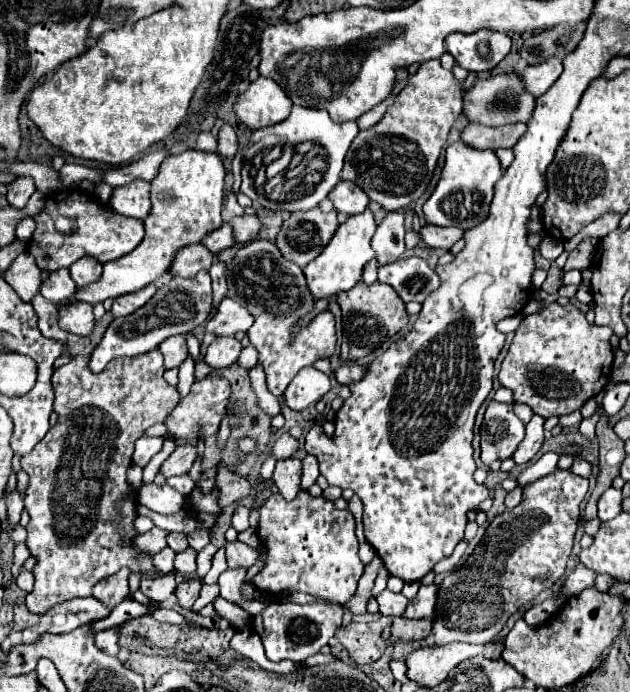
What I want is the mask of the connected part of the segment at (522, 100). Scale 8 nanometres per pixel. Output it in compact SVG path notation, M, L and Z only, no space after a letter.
M517 72L511 74L499 74L487 80L479 80L473 88L465 92L465 108L469 120L477 120L487 126L499 126L499 124L513 124L513 122L527 122L527 118L533 112L535 98L523 90L521 80L517 78Z

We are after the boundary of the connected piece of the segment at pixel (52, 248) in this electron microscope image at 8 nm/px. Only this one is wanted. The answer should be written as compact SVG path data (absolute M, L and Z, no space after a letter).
M63 188L51 194L43 210L37 216L33 216L37 228L29 242L29 254L35 258L41 270L53 272L57 268L69 268L83 256L93 256L101 264L105 264L109 260L117 260L129 254L133 248L137 248L137 244L141 244L145 234L141 220L127 218L109 210L91 192L79 188L75 188L75 204L71 202L71 198L73 194L67 188Z

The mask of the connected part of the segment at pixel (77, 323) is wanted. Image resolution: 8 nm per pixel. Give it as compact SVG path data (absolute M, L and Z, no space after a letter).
M69 302L69 304L59 304L57 306L57 314L59 314L59 328L79 334L79 336L89 336L93 330L93 306L87 302Z

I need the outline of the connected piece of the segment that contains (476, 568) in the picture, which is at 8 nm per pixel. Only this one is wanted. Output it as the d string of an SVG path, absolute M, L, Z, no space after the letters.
M555 470L527 486L523 486L523 500L517 508L501 514L501 520L493 520L477 550L469 560L453 574L449 574L439 586L437 618L433 624L435 644L451 642L491 642L505 626L505 622L527 602L537 598L543 590L551 588L563 578L567 560L571 556L573 538L579 522L579 504L583 502L589 488L589 480L573 474L571 470Z

